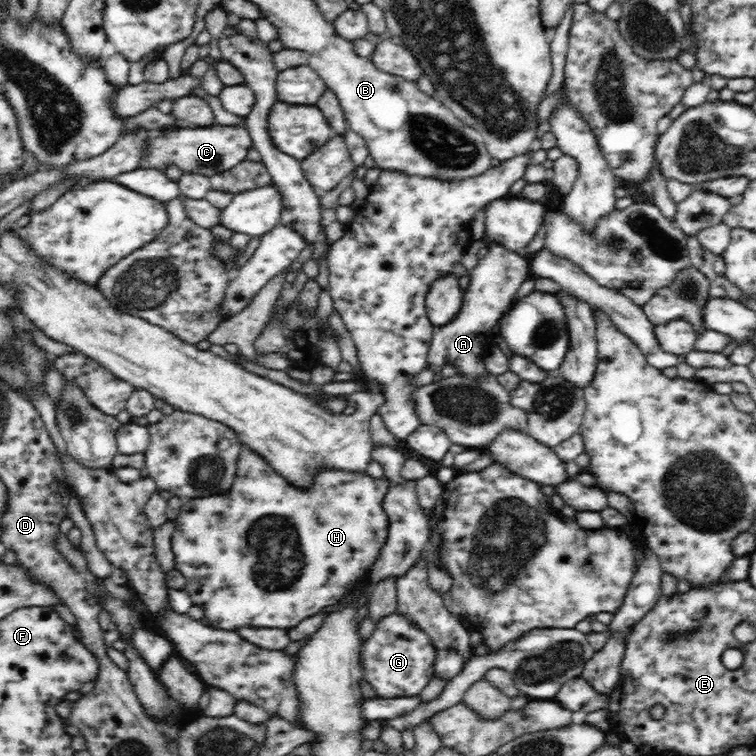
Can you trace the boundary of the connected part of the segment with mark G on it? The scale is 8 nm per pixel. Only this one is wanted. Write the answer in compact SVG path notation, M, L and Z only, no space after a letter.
M397 611L380 618L369 639L365 640L361 652L361 662L365 667L364 680L382 698L419 696L420 692L434 677L434 663L437 648L429 636L413 622Z

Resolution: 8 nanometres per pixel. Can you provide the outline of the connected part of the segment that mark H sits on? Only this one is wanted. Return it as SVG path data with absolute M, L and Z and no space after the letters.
M244 443L241 444L237 468L237 475L232 486L224 493L184 501L180 514L174 520L175 531L170 538L172 551L175 555L175 568L184 575L187 581L185 591L188 592L193 604L202 608L212 627L222 630L236 630L242 626L282 628L284 630L294 628L302 620L318 614L320 610L338 604L356 580L370 574L374 562L378 560L380 552L386 544L386 538L388 538L388 515L384 513L384 507L382 507L382 500L391 486L391 482L386 477L373 478L366 473L324 467L316 474L316 480L313 485L309 486L309 490L298 490L280 473L276 472L266 459L258 456L258 453Z

